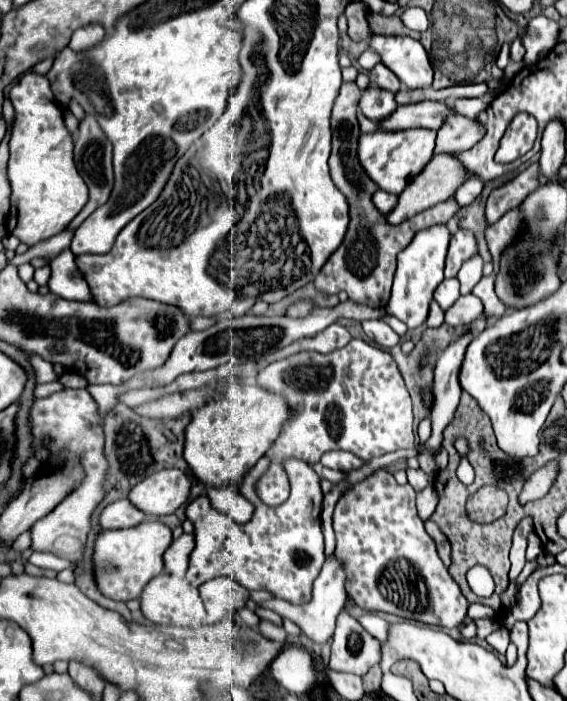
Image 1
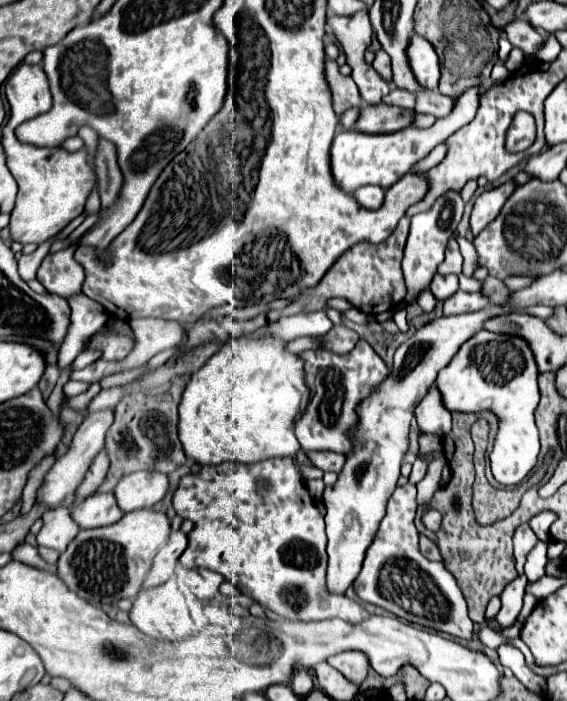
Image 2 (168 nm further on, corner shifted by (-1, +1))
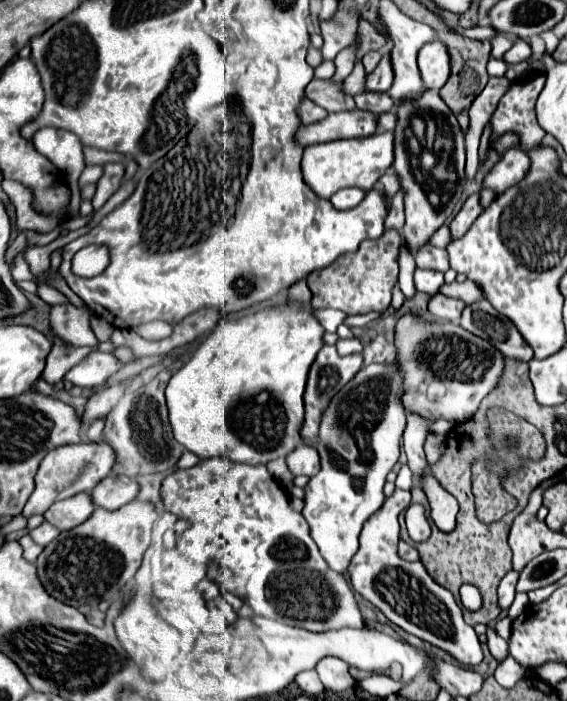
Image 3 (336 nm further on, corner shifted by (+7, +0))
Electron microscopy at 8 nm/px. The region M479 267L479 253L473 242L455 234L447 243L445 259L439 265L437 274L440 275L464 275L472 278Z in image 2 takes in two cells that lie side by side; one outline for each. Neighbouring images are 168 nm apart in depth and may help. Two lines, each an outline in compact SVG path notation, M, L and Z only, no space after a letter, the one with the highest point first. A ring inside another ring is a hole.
M455 234L455 238L457 239L460 253L462 253L463 257L461 274L465 277L472 278L474 272L479 267L479 253L477 253L473 242L457 234Z
M453 236L447 243L445 249L445 259L442 264L439 265L437 274L440 275L461 275L461 269L463 266L463 257L460 253L457 239Z

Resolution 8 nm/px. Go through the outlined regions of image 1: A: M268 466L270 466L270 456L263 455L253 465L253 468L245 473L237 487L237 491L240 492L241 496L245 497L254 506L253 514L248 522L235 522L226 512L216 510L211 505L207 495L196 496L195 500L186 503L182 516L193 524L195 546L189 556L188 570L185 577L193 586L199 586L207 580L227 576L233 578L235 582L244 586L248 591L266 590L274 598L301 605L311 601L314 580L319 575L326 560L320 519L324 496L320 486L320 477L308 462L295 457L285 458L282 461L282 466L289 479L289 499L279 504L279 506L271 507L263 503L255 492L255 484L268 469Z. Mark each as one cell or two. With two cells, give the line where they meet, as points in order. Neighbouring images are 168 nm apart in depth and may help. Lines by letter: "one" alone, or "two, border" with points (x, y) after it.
A: one

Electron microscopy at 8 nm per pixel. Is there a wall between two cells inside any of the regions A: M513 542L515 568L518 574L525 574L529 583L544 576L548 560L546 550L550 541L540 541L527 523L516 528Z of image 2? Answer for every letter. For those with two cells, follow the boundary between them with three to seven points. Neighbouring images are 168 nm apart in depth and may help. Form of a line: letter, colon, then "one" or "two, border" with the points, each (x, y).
A: two, border (539, 540), (526, 555), (522, 567), (523, 573)

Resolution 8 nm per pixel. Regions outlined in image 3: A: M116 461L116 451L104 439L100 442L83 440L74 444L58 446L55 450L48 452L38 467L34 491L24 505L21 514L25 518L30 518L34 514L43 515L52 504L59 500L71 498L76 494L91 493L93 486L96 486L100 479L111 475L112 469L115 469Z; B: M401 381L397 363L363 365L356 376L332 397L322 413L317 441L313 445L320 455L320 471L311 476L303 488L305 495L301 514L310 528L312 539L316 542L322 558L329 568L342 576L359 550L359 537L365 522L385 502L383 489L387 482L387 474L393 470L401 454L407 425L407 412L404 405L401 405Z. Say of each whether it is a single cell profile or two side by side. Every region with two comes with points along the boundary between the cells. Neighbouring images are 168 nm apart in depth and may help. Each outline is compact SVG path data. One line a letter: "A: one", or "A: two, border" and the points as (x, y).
A: one
B: one

